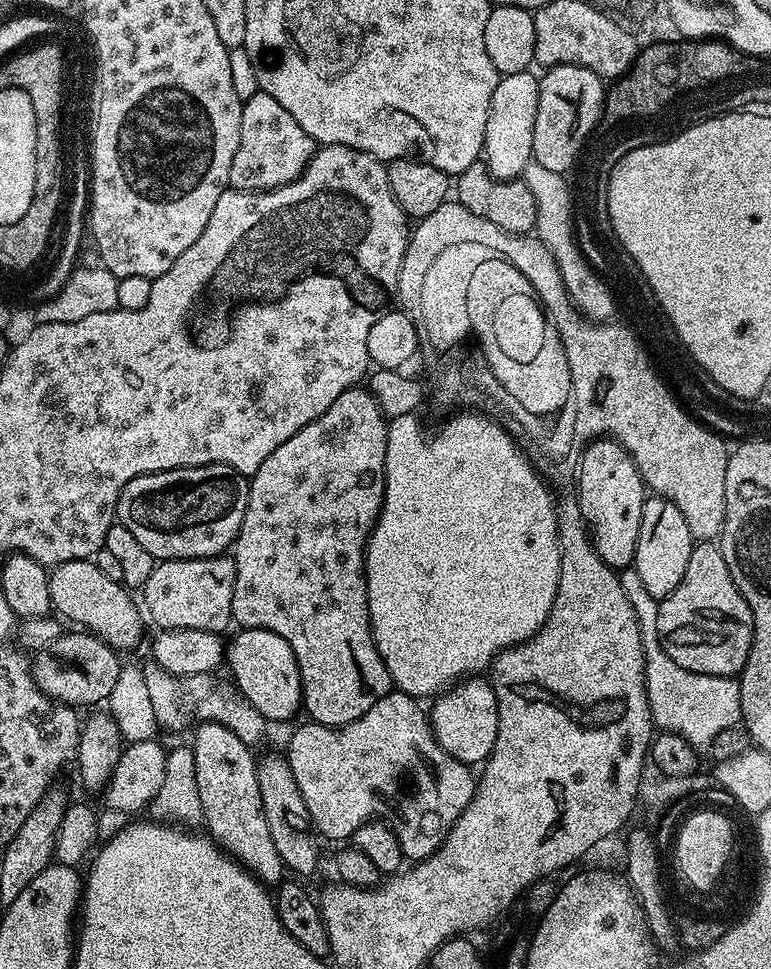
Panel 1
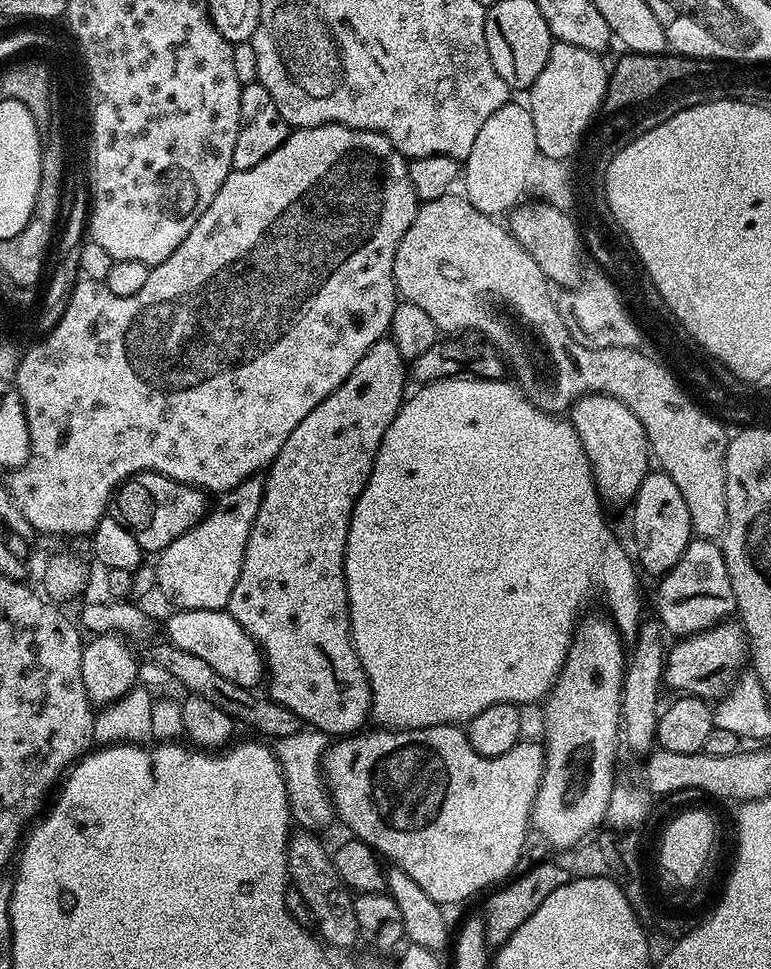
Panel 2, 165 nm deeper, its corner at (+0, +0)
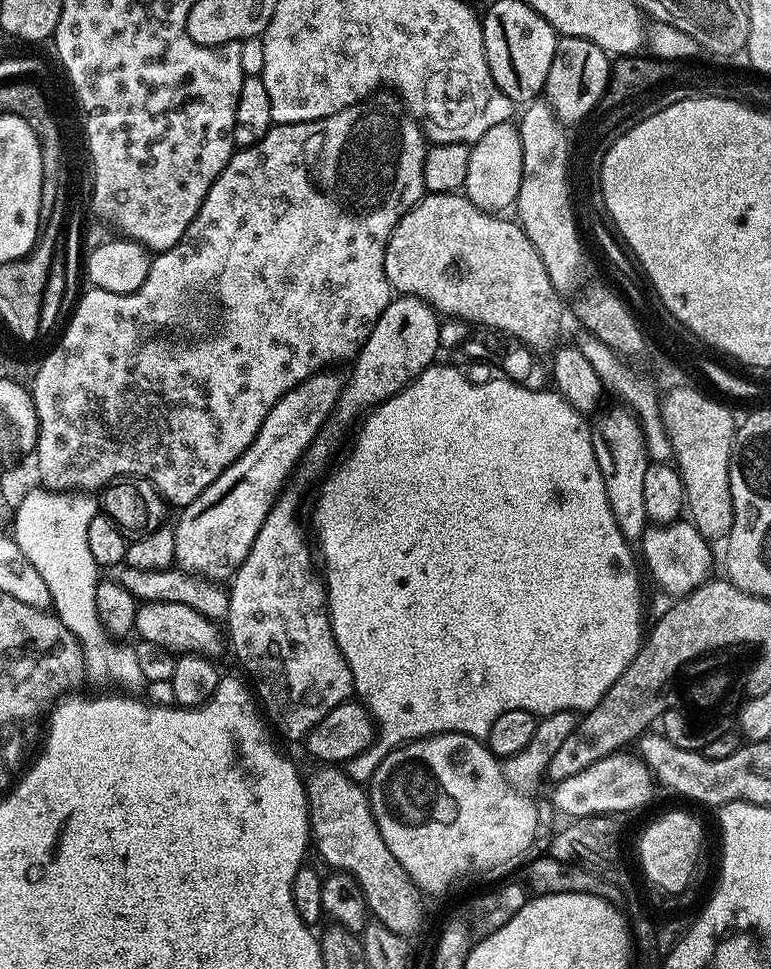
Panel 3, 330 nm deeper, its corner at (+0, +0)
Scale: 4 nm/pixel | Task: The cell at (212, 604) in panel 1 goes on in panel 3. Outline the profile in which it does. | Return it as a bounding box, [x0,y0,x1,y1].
[174,373,345,582]

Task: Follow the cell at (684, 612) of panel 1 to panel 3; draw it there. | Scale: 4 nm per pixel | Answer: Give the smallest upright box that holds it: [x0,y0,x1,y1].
[642,518,713,598]

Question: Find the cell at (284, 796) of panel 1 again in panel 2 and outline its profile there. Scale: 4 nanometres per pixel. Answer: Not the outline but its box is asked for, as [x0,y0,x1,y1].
[288,830,360,948]

